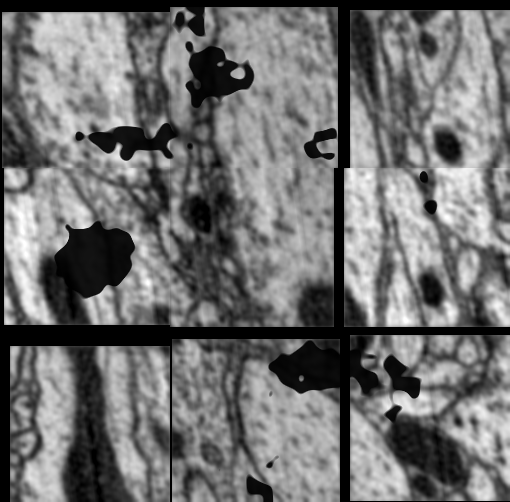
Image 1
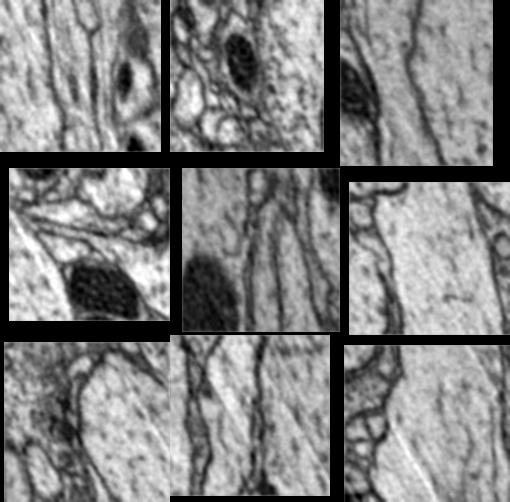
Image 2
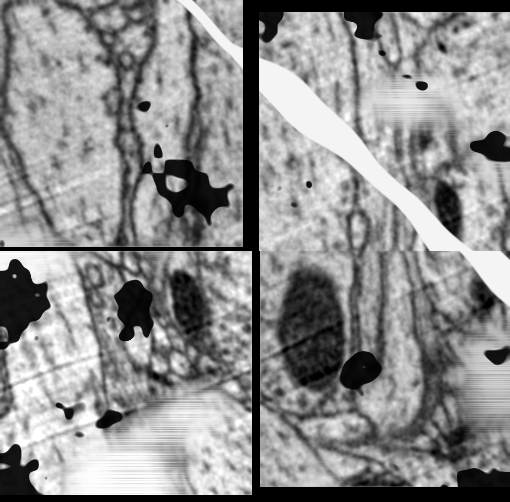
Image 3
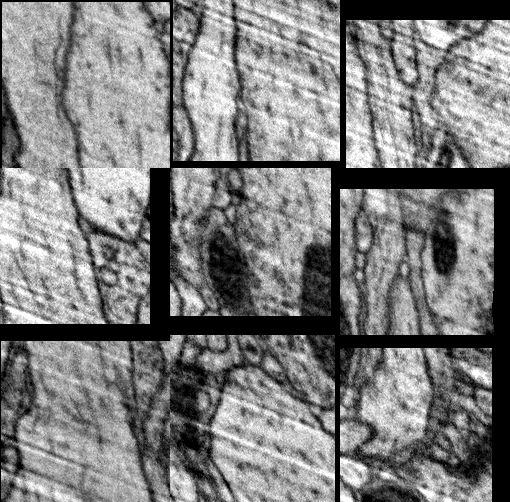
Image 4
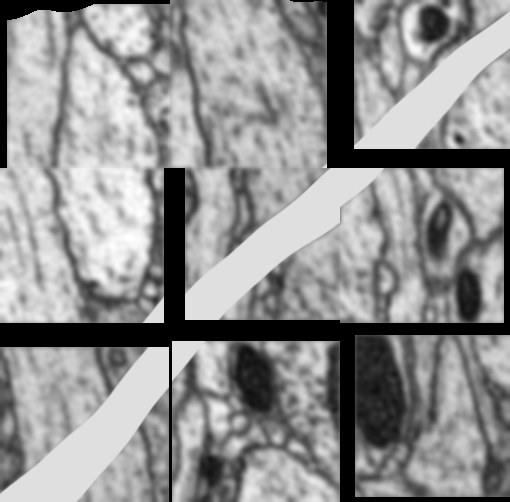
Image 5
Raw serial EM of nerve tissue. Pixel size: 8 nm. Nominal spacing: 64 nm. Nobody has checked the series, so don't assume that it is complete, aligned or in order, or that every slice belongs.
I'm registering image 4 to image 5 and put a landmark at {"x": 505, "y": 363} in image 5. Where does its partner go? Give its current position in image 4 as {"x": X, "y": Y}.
{"x": 459, "y": 320}

